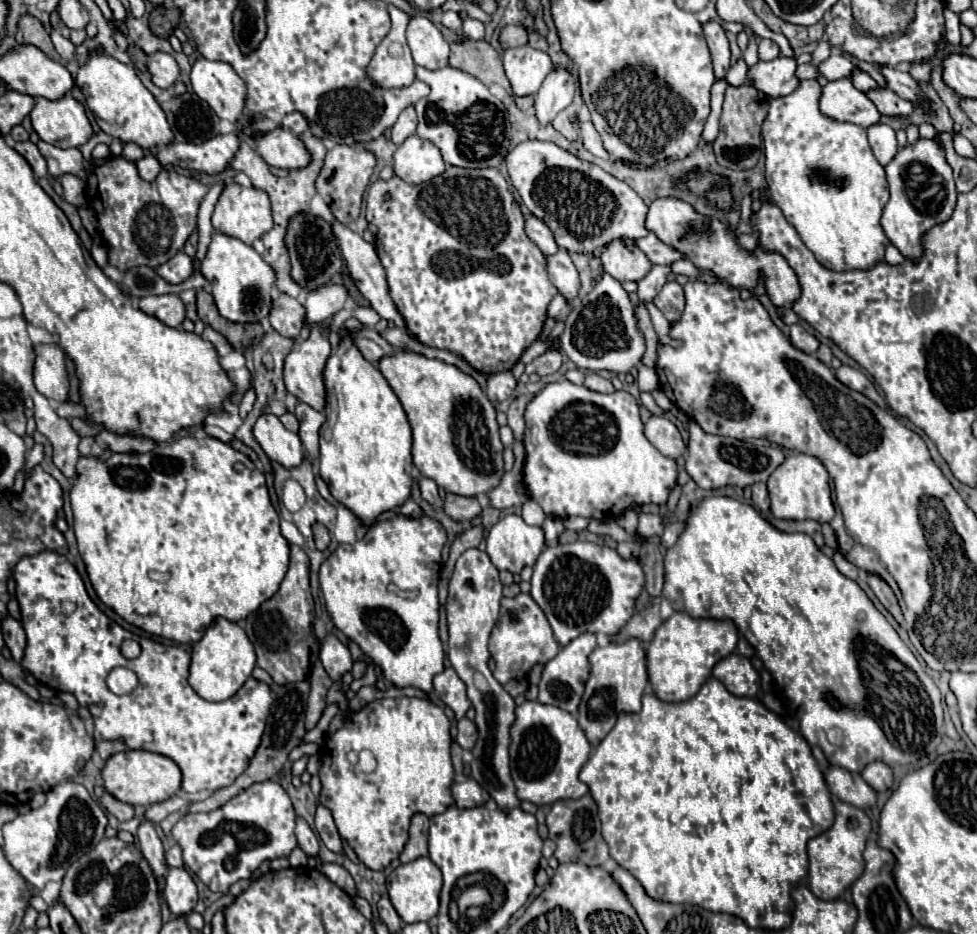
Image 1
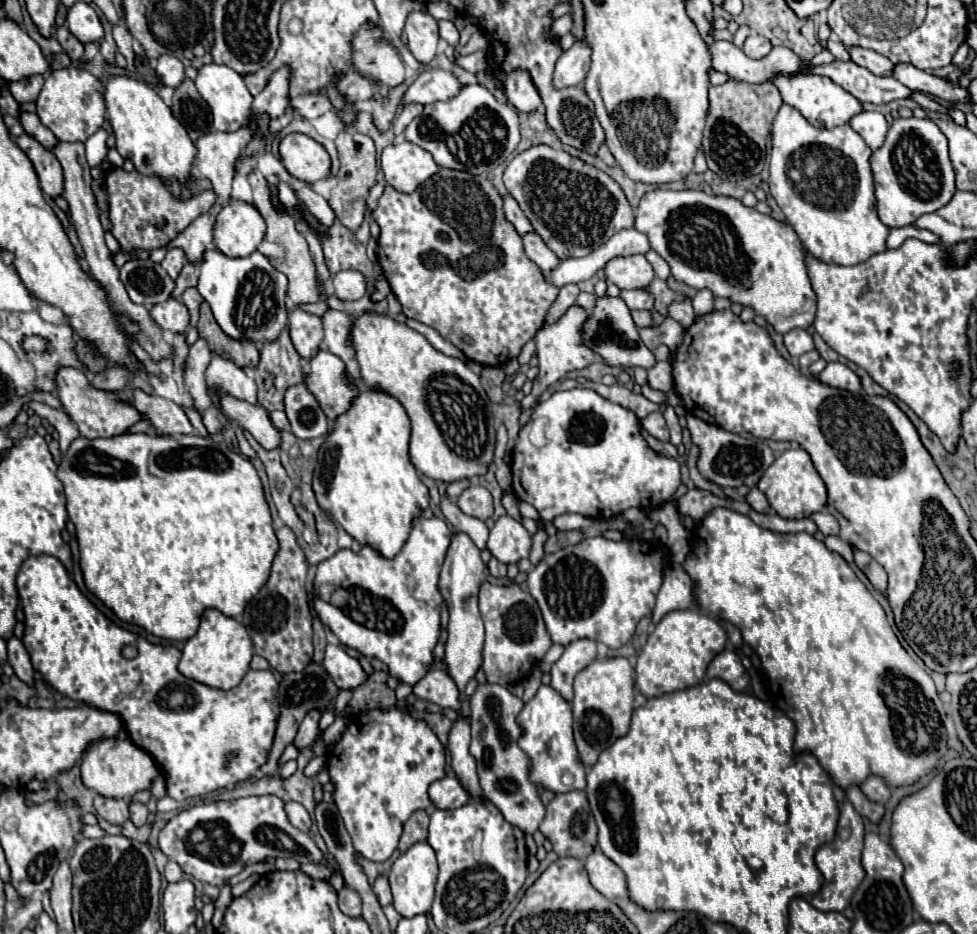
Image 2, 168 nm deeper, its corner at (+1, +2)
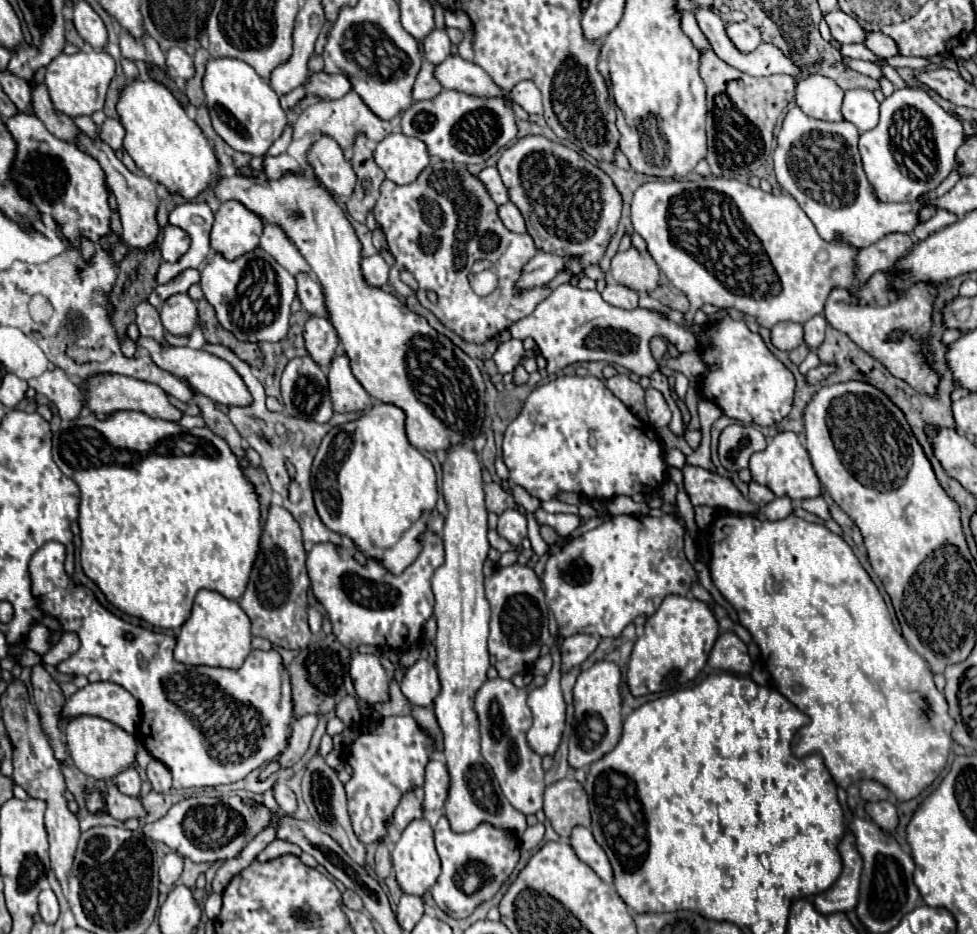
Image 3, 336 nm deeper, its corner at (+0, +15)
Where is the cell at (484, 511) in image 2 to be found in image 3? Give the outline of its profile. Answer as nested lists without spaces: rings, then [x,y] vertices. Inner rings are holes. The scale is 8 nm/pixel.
[[[496,482],[484,484],[484,494],[486,494],[486,508],[490,512],[502,514],[508,508],[516,508],[516,502],[514,502],[512,494],[506,492],[506,490],[502,490]]]

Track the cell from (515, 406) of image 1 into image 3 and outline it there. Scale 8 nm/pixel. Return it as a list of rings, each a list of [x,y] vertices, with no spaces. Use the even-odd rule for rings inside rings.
[[[574,284],[558,286],[536,310],[514,322],[510,326],[512,336],[530,336],[540,348],[540,354],[546,358],[546,372],[556,374],[574,362],[588,360],[604,360],[608,364],[620,364],[632,370],[638,376],[650,376],[658,364],[652,362],[652,354],[648,342],[652,336],[668,338],[680,352],[696,350],[698,342],[692,332],[684,330],[676,322],[644,308],[636,310],[620,310],[606,304],[598,290],[582,290]],[[620,334],[622,334],[622,352],[620,352]]]

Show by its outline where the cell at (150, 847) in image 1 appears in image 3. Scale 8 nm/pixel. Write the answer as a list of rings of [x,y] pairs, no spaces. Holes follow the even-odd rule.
[[[128,768],[126,772],[120,772],[114,782],[118,784],[120,792],[126,794],[126,796],[132,796],[132,798],[138,798],[140,796],[140,788],[142,788],[142,780],[136,772],[136,768]]]

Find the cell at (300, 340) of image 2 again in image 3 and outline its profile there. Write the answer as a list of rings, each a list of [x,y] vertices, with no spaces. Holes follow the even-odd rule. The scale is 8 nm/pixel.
[[[310,316],[304,326],[304,344],[314,362],[326,368],[338,346],[338,336],[330,320],[320,316]]]

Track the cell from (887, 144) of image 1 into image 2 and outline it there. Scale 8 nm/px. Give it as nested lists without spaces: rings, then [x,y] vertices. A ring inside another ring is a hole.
[[[861,111],[855,117],[851,117],[849,125],[851,125],[853,131],[857,131],[863,137],[863,141],[871,149],[879,149],[883,145],[885,133],[889,129],[885,117],[877,111]]]

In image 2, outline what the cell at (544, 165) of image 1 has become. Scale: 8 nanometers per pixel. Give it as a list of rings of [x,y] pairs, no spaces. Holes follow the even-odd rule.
[[[535,145],[527,151],[519,153],[505,169],[503,183],[511,197],[519,203],[525,217],[531,221],[533,231],[549,245],[549,249],[559,259],[569,257],[585,257],[593,249],[605,245],[609,237],[613,237],[617,231],[633,227],[633,209],[629,207],[623,189],[613,181],[607,173],[583,163],[577,157],[571,157],[565,151],[555,151],[547,145]]]

